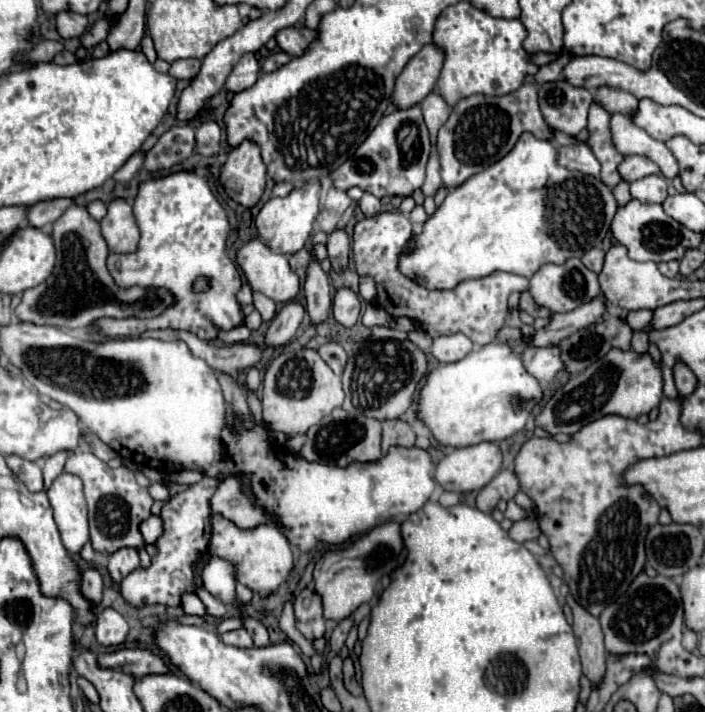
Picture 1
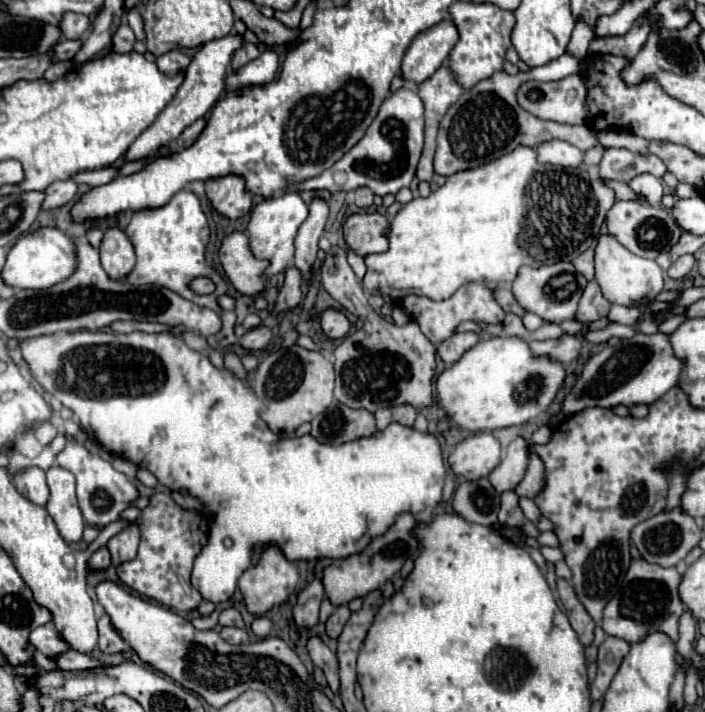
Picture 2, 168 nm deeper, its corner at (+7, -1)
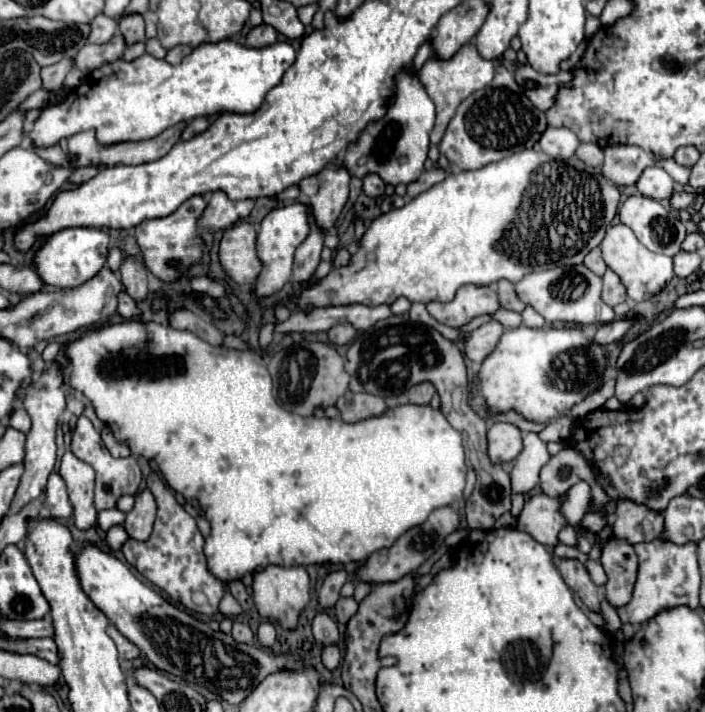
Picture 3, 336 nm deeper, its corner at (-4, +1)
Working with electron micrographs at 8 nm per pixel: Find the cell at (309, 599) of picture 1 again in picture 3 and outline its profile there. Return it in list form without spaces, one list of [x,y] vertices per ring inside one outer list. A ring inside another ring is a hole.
[[[335,571],[335,573],[329,573],[321,585],[321,589],[317,591],[319,595],[319,603],[323,609],[329,609],[337,603],[339,599],[339,591],[343,587],[343,583],[347,581],[347,571]]]

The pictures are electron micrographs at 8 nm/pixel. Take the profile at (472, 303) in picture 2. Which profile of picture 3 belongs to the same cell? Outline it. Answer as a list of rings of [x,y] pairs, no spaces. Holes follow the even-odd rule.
[[[465,285],[457,291],[455,299],[449,303],[429,303],[427,311],[449,327],[461,327],[479,315],[489,315],[499,309],[497,293],[491,287],[475,287]]]

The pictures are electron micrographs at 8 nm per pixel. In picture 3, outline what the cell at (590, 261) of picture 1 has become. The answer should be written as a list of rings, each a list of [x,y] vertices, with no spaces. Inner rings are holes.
[[[595,247],[591,253],[587,253],[585,265],[587,265],[595,275],[603,275],[603,273],[605,273],[607,265],[605,265],[605,261],[601,259],[601,249],[599,249],[599,247]]]

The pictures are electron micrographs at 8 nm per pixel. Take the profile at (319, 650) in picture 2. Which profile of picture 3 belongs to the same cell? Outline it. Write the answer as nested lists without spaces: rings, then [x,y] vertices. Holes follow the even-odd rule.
[[[319,611],[313,619],[313,637],[317,643],[321,645],[329,645],[329,643],[337,643],[339,641],[339,629],[337,629],[337,621],[325,613]]]

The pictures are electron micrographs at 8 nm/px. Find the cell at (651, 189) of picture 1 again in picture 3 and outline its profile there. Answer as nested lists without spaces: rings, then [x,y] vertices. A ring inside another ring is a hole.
[[[657,165],[647,167],[635,185],[645,197],[651,197],[657,201],[669,199],[673,193],[673,179],[667,175],[663,167],[657,167]]]

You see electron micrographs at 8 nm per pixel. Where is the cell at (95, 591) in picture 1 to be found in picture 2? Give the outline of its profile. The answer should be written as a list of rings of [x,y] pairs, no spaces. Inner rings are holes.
[[[106,547],[98,549],[98,551],[90,557],[90,561],[88,561],[90,571],[104,571],[108,565],[110,565],[110,553],[108,553]]]

